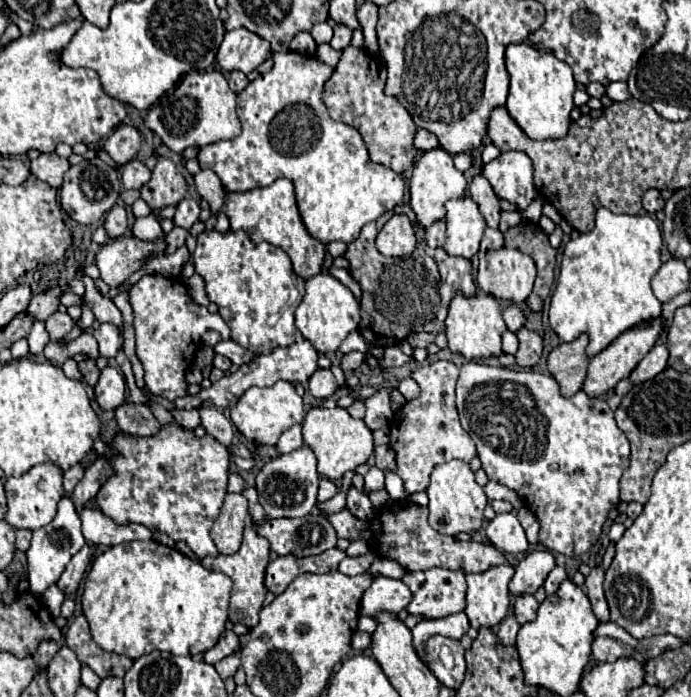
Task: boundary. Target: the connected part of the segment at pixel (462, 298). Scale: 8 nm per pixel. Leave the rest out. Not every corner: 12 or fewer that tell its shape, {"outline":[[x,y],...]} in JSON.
{"outline":[[490,293],[454,295],[448,349],[498,357],[506,323]]}

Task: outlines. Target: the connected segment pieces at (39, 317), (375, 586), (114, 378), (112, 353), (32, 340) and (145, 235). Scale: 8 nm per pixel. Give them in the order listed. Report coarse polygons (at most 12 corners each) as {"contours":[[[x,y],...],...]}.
{"contours":[[[68,285],[36,293],[26,315],[46,321],[58,309],[58,297]],[[378,575],[360,613],[400,613],[414,595],[404,581]],[[106,365],[94,387],[102,409],[126,401],[124,375]],[[102,323],[94,331],[102,357],[122,347],[120,327]],[[34,323],[28,333],[30,353],[40,355],[46,345],[44,323]],[[156,213],[136,219],[134,237],[152,241],[162,237]]]}

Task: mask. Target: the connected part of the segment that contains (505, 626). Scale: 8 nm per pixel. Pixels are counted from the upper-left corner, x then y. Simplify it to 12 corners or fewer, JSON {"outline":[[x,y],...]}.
{"outline":[[508,615],[498,627],[502,645],[514,645],[520,631],[516,615]]}

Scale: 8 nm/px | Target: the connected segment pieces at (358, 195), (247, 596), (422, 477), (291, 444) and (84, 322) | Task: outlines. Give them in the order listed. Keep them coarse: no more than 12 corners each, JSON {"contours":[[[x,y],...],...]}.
{"contours":[[[274,53],[206,145],[226,191],[286,177],[310,235],[358,237],[404,195],[328,115],[334,69]],[[244,529],[236,555],[204,557],[232,581],[230,621],[254,627],[270,543]],[[452,361],[418,365],[420,397],[394,413],[390,449],[408,495],[442,461],[470,461]],[[296,423],[282,433],[276,443],[280,453],[298,449],[302,425]],[[86,301],[80,303],[82,317],[78,325],[84,331],[92,327],[96,321],[92,309],[86,305]]]}

